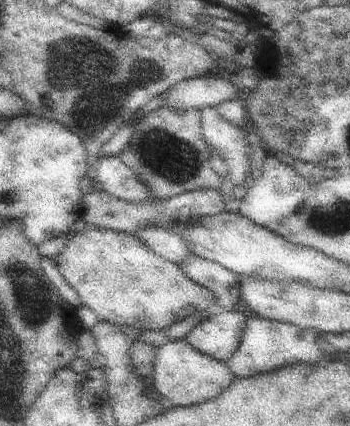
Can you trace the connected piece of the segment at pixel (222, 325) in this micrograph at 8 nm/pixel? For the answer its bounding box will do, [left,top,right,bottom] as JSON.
[187,309,248,363]

